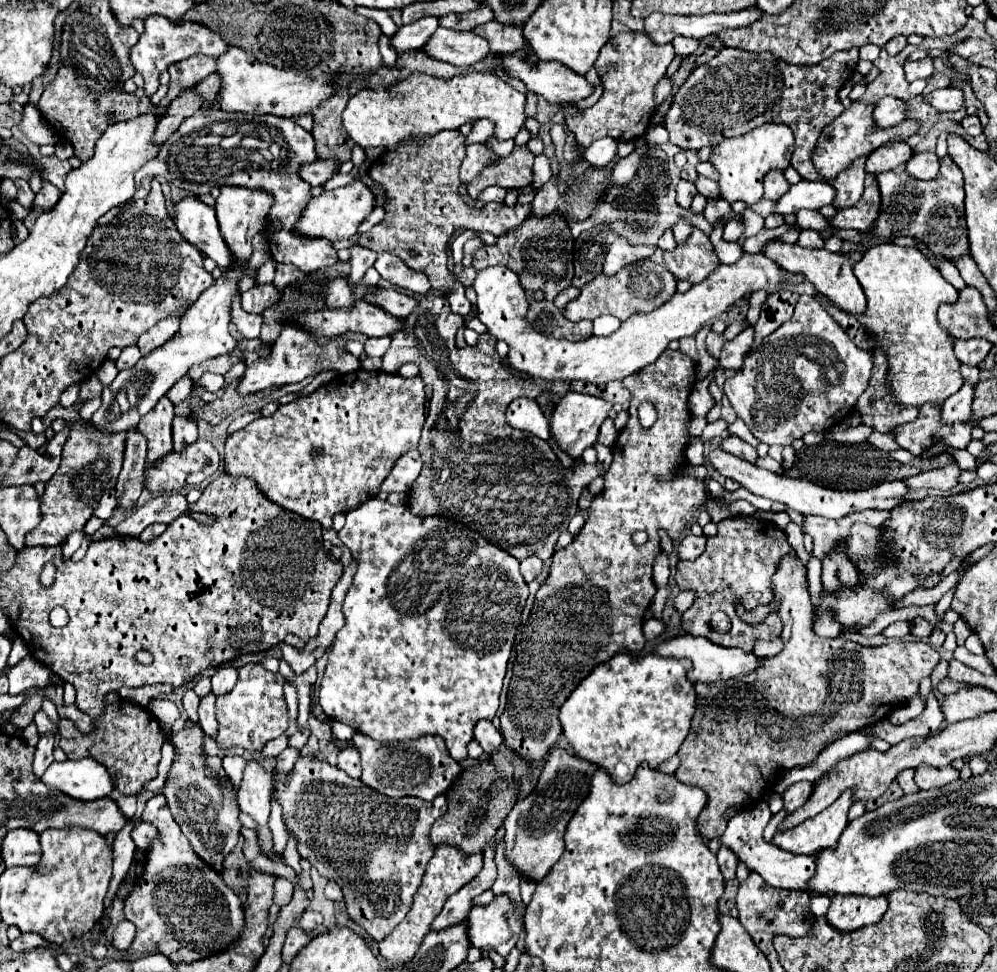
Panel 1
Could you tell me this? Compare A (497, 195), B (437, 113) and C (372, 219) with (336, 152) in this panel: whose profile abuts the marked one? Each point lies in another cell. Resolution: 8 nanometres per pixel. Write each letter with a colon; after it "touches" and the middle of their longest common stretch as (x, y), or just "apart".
A: apart
B: touches (343, 124)
C: apart

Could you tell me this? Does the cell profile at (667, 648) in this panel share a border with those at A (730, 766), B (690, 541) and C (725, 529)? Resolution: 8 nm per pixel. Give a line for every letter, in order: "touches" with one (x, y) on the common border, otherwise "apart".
A: touches (733, 678)
B: apart
C: touches (718, 644)

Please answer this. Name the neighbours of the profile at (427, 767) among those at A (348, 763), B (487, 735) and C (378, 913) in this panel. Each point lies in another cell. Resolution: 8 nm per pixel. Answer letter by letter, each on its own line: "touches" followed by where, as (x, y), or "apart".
A: touches (360, 759)
B: apart
C: touches (397, 797)

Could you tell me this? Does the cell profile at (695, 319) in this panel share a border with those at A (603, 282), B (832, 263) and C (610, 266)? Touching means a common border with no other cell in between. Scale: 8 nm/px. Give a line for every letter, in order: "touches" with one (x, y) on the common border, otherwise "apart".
A: touches (651, 310)
B: touches (781, 266)
C: apart

